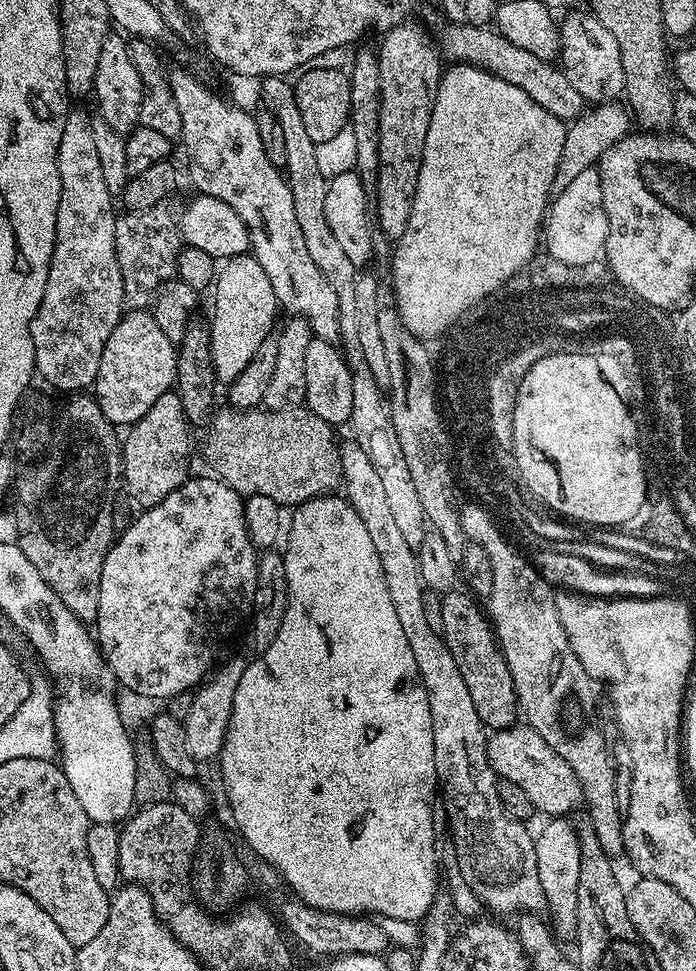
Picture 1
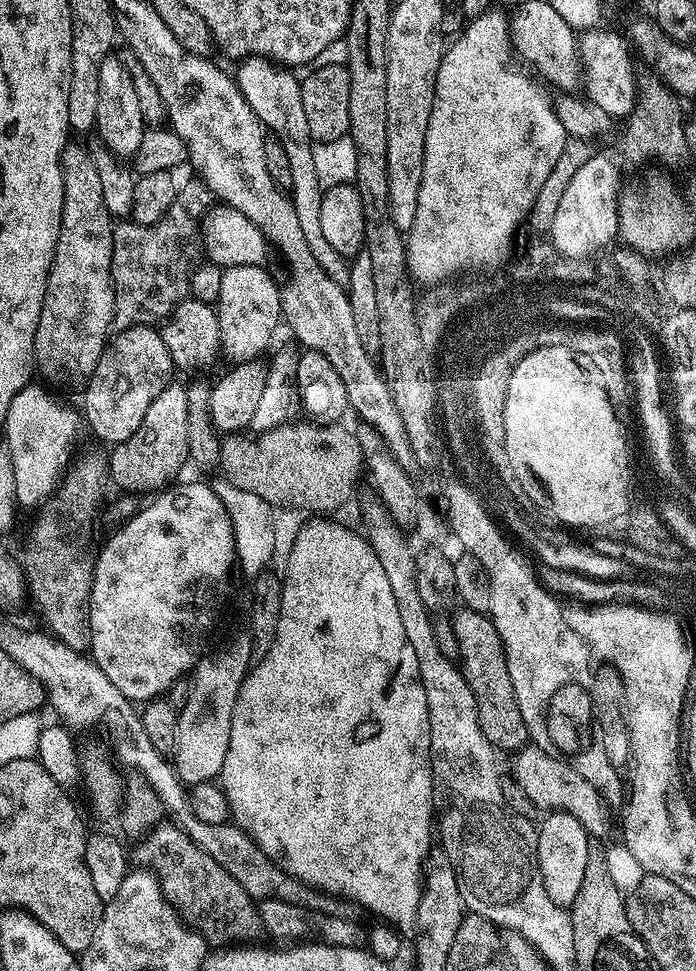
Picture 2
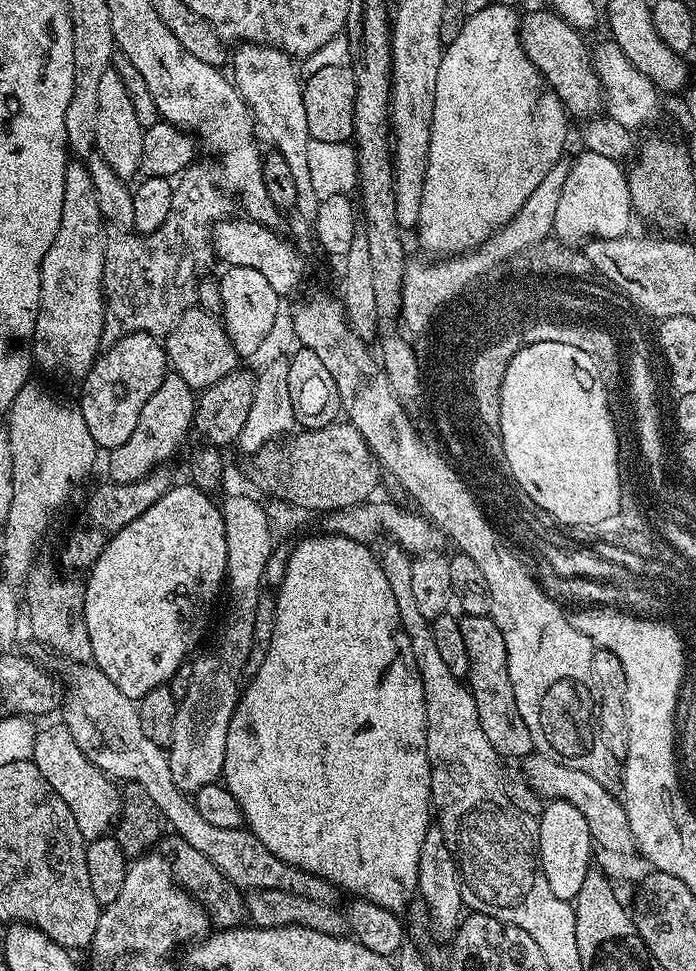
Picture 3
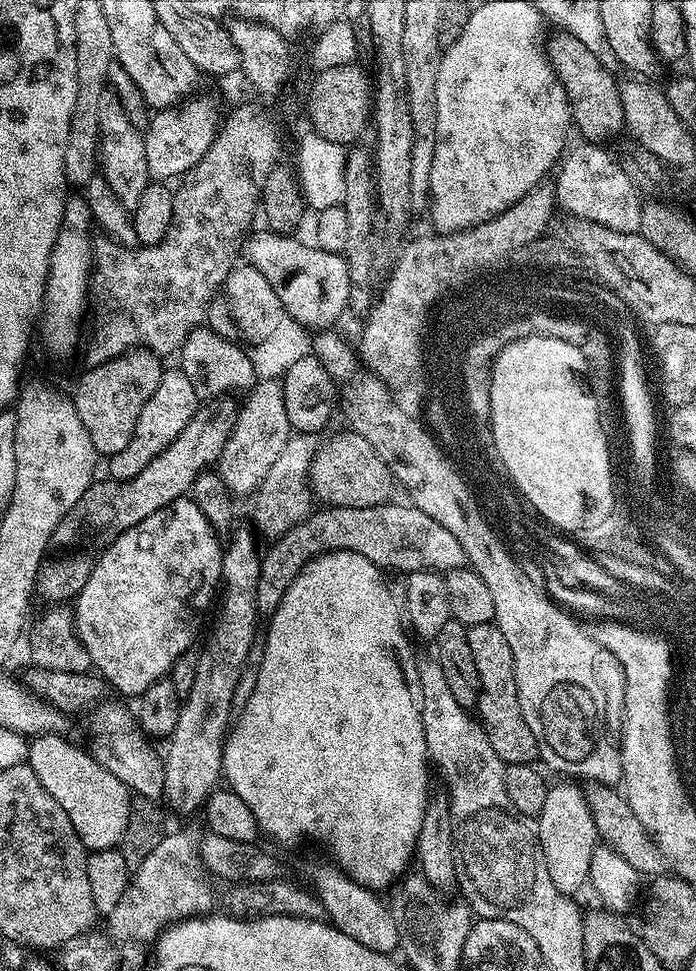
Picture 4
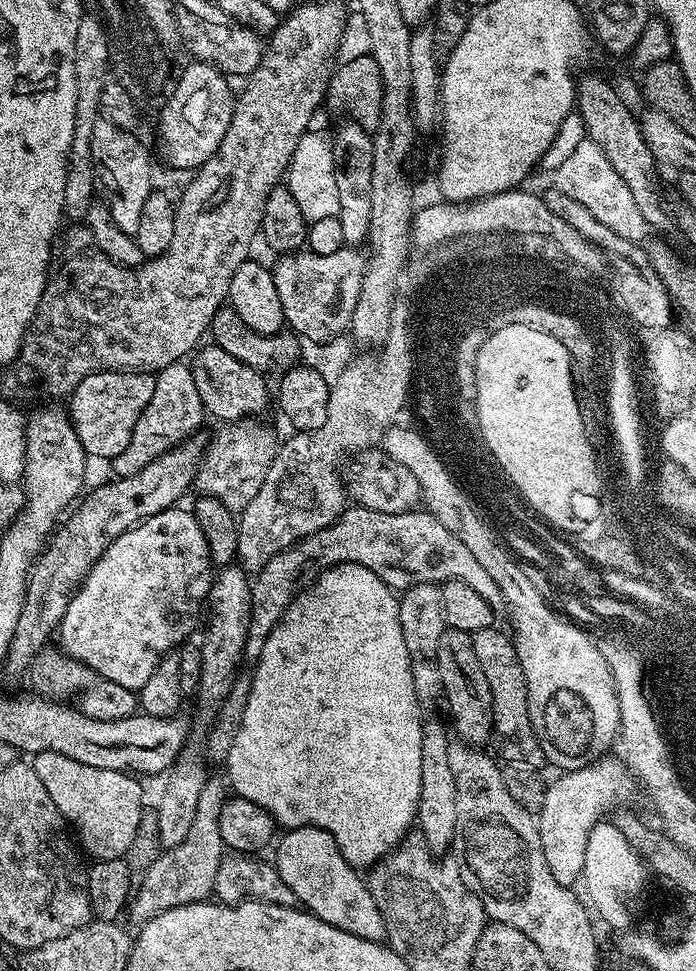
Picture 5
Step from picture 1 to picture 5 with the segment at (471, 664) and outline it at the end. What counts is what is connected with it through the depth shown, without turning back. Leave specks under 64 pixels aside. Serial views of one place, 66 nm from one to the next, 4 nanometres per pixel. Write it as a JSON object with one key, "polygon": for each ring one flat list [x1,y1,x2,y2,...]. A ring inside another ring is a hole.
{"polygon":[[493,626,471,635,479,665,482,666,487,685,490,686,490,698,493,699,492,730,494,743,500,747,499,759,504,764,525,764,543,769,546,764,544,751,530,722,530,706,526,698,526,674,522,674,522,662,518,662,513,637,507,631,499,632,498,628]]}

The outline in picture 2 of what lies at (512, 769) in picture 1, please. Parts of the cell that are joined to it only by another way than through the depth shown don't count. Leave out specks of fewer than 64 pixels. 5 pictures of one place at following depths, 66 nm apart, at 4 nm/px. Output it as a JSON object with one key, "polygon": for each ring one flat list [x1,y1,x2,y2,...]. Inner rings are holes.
{"polygon":[[533,744,525,745,515,755,516,766,512,770,513,777,518,782,526,796,534,802,536,808,542,812,566,812,582,822,589,837,604,838,608,832,608,818,604,814,600,795,578,770,574,770,568,761,555,756,551,752,542,751]]}

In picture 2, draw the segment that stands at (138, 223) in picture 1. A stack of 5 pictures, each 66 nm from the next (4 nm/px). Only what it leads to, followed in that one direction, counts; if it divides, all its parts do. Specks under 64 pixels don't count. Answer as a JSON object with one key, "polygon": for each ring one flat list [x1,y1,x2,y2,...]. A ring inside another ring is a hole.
{"polygon":[[191,178,179,185,176,197,166,214,153,224,138,224,128,218,112,229,112,284,116,291,115,319,120,322,163,322,176,305,189,295,188,277,194,267,192,247,197,247,200,225,205,212,213,207,214,197,204,181]]}

